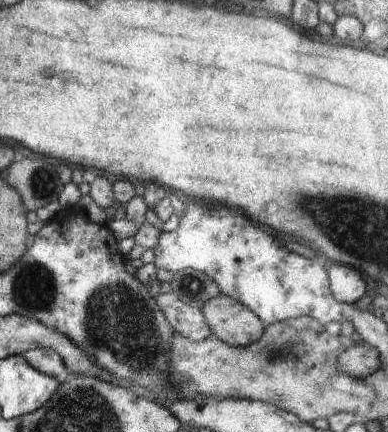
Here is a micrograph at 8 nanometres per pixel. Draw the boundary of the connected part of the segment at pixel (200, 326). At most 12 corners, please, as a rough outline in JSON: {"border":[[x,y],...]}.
{"border":[[173,292],[155,301],[174,333],[194,342],[211,337],[201,311]]}

